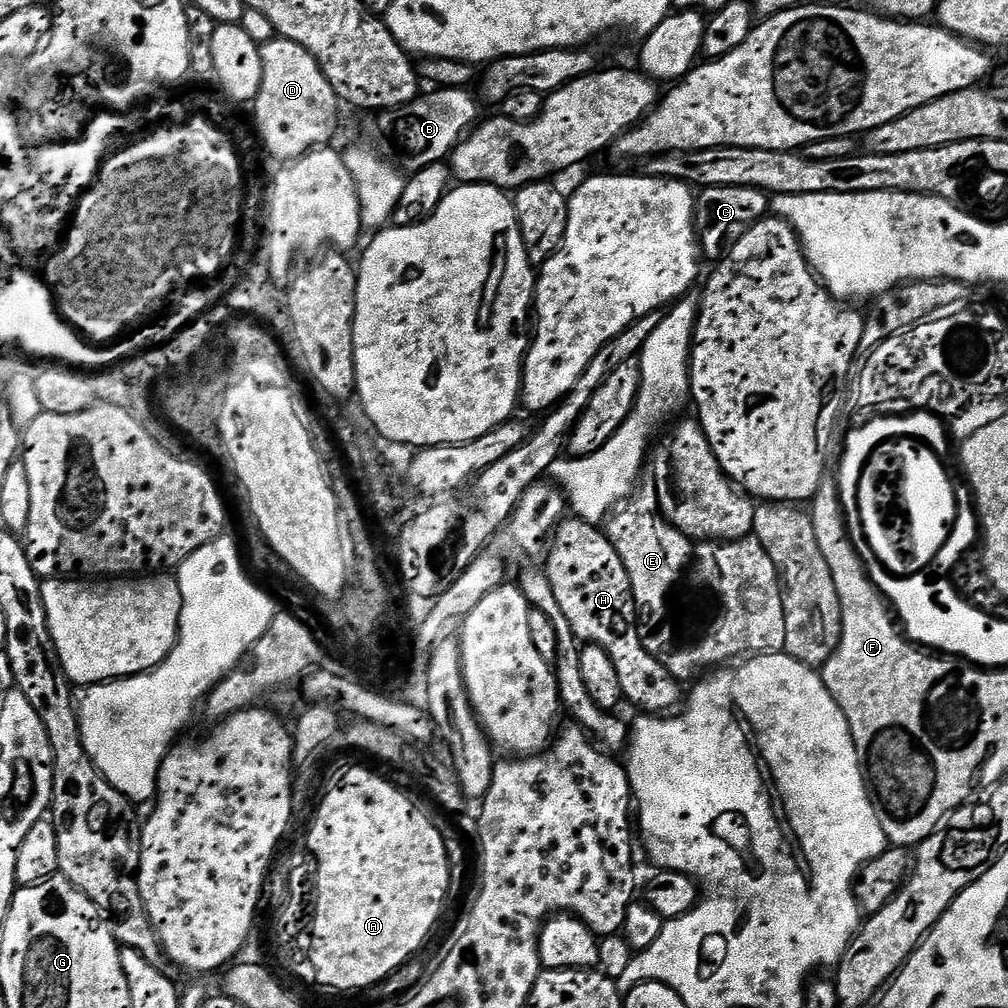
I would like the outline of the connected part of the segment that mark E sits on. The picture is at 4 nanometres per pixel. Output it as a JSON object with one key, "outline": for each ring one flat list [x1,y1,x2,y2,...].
{"outline":[[650,482,641,483,628,497,623,508,624,512,617,511,607,521,608,541,614,546,614,550,618,550,618,558,622,558,626,574,630,574,632,597,636,603,639,623,649,626,660,617,664,592,667,592,672,580,676,579,677,569,684,564,688,551,694,544,676,528,666,536,660,536,660,540,658,536,654,540,654,536,650,534]]}

